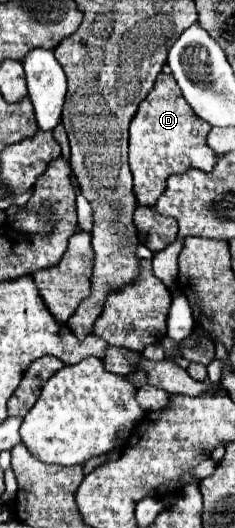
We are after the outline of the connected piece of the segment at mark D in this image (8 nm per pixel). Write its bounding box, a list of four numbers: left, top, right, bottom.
[130,72,218,206]

